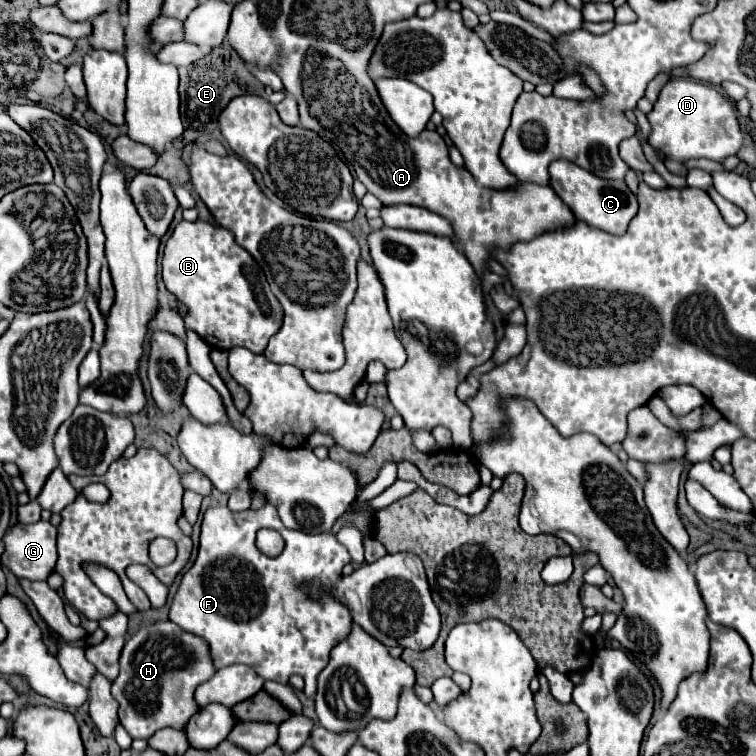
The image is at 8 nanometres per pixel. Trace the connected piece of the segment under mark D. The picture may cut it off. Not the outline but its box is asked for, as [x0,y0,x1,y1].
[648,77,742,175]

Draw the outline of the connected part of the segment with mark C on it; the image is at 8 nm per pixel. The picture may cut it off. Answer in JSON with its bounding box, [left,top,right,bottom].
[550,159,638,235]

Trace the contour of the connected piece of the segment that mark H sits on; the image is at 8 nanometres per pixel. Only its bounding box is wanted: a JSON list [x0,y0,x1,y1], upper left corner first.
[112,621,214,739]

